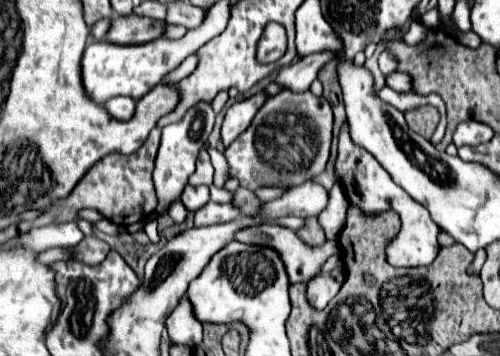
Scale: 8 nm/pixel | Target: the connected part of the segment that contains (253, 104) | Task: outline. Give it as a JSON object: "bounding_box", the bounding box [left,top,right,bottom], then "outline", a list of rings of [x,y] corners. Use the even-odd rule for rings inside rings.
{"bounding_box":[221,92,269,146],"outline":[[[259,92],[259,94],[251,96],[251,98],[247,98],[247,100],[235,102],[227,110],[225,120],[223,120],[223,128],[221,128],[221,138],[223,138],[225,146],[229,146],[239,134],[243,134],[251,126],[255,114],[267,102],[267,98],[269,96],[265,92]]]}

